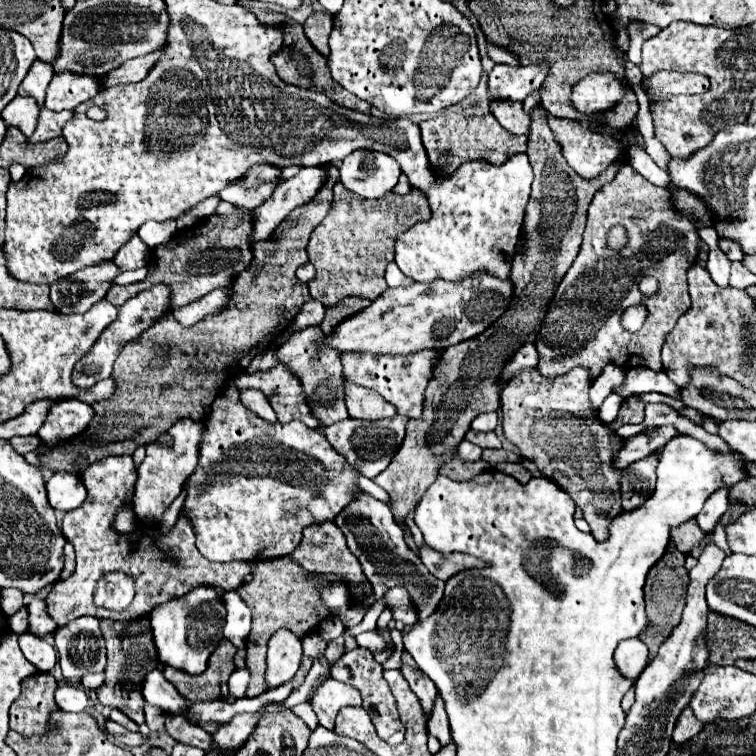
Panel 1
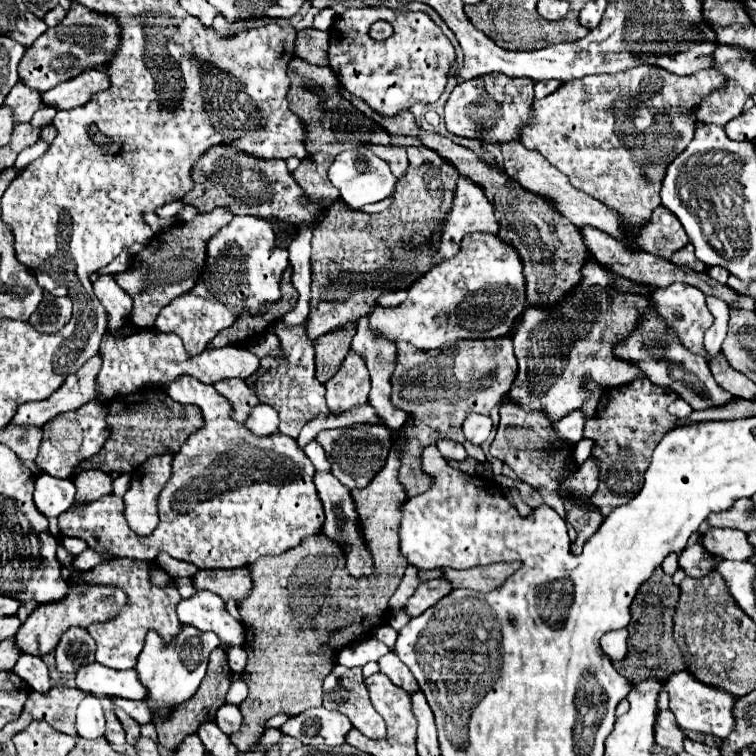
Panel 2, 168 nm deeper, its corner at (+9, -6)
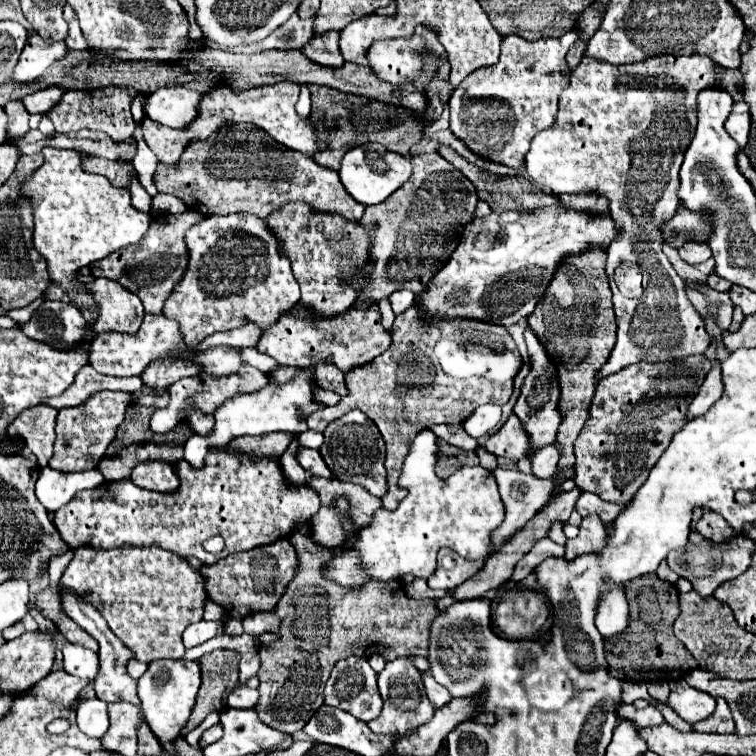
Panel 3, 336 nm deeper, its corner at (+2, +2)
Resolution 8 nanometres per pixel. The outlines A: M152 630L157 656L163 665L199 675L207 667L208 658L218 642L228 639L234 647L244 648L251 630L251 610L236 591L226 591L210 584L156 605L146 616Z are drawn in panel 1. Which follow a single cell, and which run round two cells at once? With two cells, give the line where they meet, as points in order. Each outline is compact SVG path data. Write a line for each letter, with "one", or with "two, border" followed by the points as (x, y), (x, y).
A: two, border (217, 588), (216, 591), (223, 597), (223, 605), (226, 609), (222, 628), (223, 637)

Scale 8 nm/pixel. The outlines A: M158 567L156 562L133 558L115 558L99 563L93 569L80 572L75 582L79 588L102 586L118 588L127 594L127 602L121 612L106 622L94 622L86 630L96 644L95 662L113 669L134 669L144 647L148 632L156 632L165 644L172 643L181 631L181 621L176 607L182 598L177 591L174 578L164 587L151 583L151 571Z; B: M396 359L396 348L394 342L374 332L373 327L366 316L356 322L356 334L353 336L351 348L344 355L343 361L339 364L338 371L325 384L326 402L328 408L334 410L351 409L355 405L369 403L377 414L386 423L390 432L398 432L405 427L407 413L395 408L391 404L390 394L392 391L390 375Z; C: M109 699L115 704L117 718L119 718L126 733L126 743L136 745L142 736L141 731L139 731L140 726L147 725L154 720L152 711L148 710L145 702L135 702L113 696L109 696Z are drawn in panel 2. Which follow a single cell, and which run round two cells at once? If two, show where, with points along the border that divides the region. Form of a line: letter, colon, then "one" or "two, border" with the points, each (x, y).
A: one
B: two, border (350, 350), (356, 351), (365, 360), (370, 383), (367, 395), (368, 402)
C: two, border (116, 708), (119, 707), (124, 710), (139, 726)

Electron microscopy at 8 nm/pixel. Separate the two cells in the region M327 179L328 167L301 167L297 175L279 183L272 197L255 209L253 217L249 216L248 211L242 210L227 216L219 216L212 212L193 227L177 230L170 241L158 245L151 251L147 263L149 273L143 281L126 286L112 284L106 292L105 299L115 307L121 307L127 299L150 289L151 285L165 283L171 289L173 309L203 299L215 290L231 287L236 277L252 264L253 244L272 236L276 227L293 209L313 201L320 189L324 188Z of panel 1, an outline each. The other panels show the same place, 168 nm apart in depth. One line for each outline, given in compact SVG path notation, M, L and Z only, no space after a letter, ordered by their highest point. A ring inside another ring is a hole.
M313 166L301 167L297 175L279 183L272 197L254 211L251 244L268 239L293 209L313 201L327 179L328 167Z
M239 210L233 215L219 216L210 213L205 220L197 222L193 227L177 230L170 241L158 245L151 251L147 266L149 273L143 281L126 286L114 285L106 292L105 299L121 307L127 299L135 297L151 285L165 283L171 289L171 308L179 308L199 299L208 293L233 285L236 277L249 265L253 259L253 244L251 244L253 224L248 211Z

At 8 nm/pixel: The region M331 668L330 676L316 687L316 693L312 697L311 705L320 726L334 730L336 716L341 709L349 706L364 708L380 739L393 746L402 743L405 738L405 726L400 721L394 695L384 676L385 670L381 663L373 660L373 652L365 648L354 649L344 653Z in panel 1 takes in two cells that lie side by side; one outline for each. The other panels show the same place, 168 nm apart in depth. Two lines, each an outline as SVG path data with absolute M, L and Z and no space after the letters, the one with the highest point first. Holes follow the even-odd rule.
M365 648L354 649L349 653L344 653L331 668L330 676L337 678L337 681L353 685L360 692L362 697L361 708L364 708L370 716L370 720L375 726L376 732L378 732L378 737L388 745L395 746L402 743L405 738L405 726L400 721L394 695L392 695L390 686L384 676L385 670L381 663L373 660L373 652Z
M329 676L316 687L312 697L312 708L320 726L334 730L335 720L341 709L353 706L361 708L362 697L353 685L337 681Z

